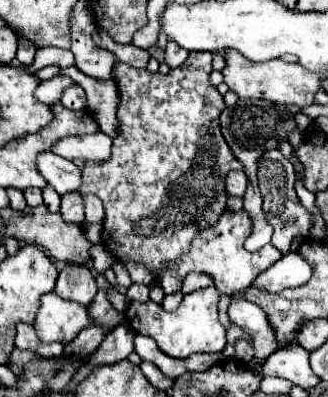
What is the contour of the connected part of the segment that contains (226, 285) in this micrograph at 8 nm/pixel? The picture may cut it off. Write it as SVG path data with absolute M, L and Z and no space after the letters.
M245 210L239 212L223 212L223 216L219 218L219 226L215 228L207 228L207 232L199 232L199 240L195 240L195 248L191 250L191 254L183 256L183 260L175 260L175 264L171 264L171 268L167 268L167 276L163 276L161 280L161 288L165 294L175 294L177 292L177 276L185 278L189 272L199 272L199 274L207 274L213 278L215 288L223 294L235 296L241 294L245 288L249 288L253 284L253 280L265 272L271 264L275 264L281 258L281 252L273 246L267 244L263 246L259 252L247 252L243 248L245 240L251 234L251 216Z

